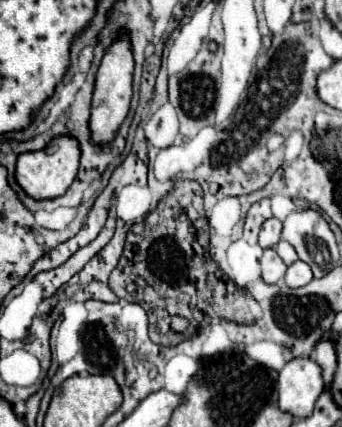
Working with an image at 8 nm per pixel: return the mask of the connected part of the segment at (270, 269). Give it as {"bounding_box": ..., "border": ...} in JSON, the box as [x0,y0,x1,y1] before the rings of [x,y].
{"bounding_box":[260,249,286,283],"border":[[[264,249],[260,263],[262,263],[262,279],[266,283],[282,281],[284,273],[286,273],[286,263],[278,257],[278,253],[274,249]]]}

